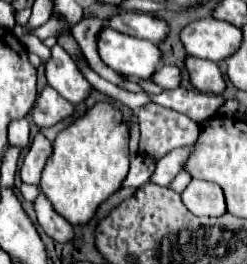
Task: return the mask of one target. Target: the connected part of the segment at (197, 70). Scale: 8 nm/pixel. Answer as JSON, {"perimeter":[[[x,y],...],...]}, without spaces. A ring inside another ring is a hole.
{"perimeter":[[[189,56],[185,60],[191,82],[197,90],[201,92],[209,92],[209,94],[221,94],[225,90],[225,78],[219,72],[219,66],[215,62],[209,60],[199,60]]]}

